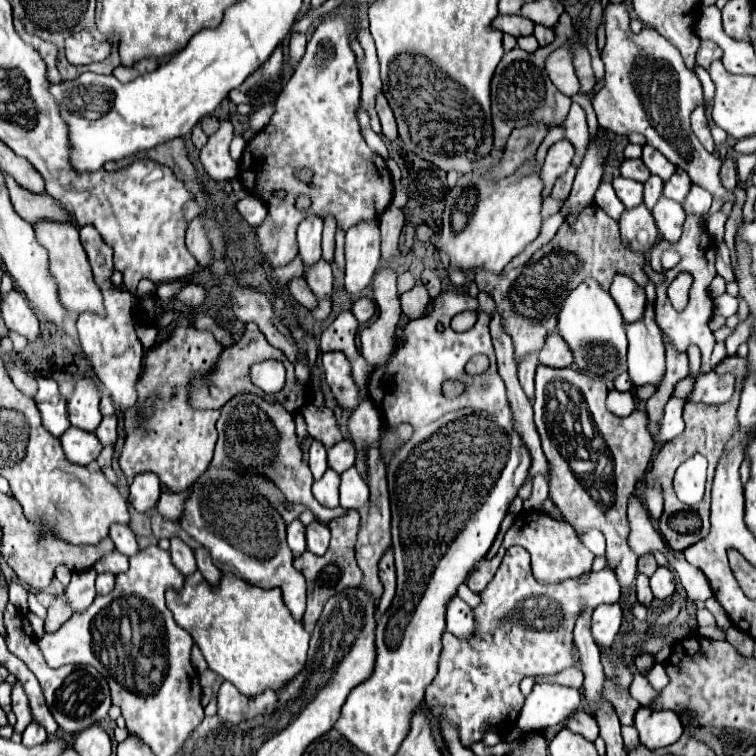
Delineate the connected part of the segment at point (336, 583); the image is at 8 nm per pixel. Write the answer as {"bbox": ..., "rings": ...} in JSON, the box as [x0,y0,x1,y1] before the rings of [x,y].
{"bbox":[293,510,361,626],"rings":[[[351,510],[347,516],[343,516],[339,520],[331,520],[329,528],[331,528],[331,546],[329,546],[325,556],[315,556],[311,552],[303,552],[293,562],[295,568],[307,580],[307,610],[303,614],[303,624],[305,626],[313,626],[319,620],[319,616],[323,612],[323,606],[331,596],[339,594],[339,590],[361,584],[359,582],[361,570],[355,562],[355,538],[357,538],[357,532],[359,532],[359,512]]]}

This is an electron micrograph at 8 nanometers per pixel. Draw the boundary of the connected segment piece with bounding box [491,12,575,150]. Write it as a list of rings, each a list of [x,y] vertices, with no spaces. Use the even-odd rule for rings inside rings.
[[[565,12],[559,22],[557,22],[557,38],[551,46],[539,48],[533,54],[523,52],[521,48],[513,48],[511,52],[507,52],[503,56],[503,60],[499,62],[493,82],[491,82],[491,108],[493,108],[493,140],[495,140],[495,148],[503,150],[507,144],[507,138],[511,134],[513,128],[523,128],[529,126],[531,122],[543,122],[545,126],[553,128],[553,126],[561,126],[563,120],[567,118],[569,106],[571,106],[571,98],[561,94],[553,82],[549,80],[547,72],[545,72],[545,58],[559,48],[561,44],[569,42],[575,38],[575,26],[571,16]]]

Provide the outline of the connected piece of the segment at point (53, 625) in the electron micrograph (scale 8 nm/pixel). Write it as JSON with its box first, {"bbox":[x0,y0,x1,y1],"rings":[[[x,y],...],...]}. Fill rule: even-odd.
{"bbox":[45,596,71,632],"rings":[[[57,596],[55,598],[55,602],[51,604],[51,608],[49,608],[49,614],[47,614],[47,618],[45,618],[45,632],[55,632],[55,630],[59,630],[69,618],[71,618],[71,610],[69,610],[69,606],[65,604],[65,598],[63,596]]]}

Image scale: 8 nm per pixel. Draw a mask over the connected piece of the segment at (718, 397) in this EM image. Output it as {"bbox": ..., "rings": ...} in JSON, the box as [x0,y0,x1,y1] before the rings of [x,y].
{"bbox":[685,374,735,404],"rings":[[[699,374],[695,378],[691,394],[685,402],[703,402],[703,404],[723,404],[733,396],[735,390],[735,376],[733,374]]]}

